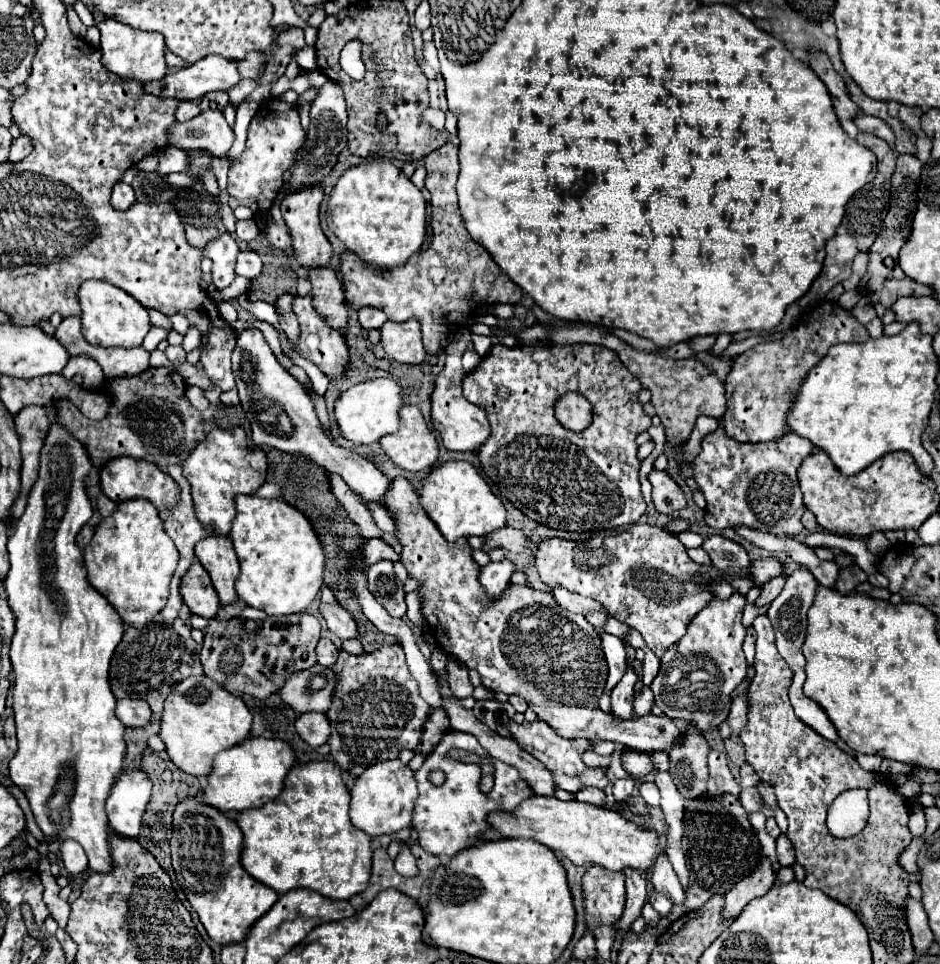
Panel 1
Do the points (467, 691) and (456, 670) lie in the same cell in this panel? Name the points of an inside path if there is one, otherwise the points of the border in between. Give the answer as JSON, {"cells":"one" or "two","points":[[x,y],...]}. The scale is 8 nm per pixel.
{"cells":"one","points":[[463,680]]}

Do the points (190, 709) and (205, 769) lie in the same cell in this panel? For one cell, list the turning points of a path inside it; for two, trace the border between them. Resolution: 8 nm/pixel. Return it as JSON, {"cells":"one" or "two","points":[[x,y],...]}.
{"cells":"one","points":[[198,739]]}

